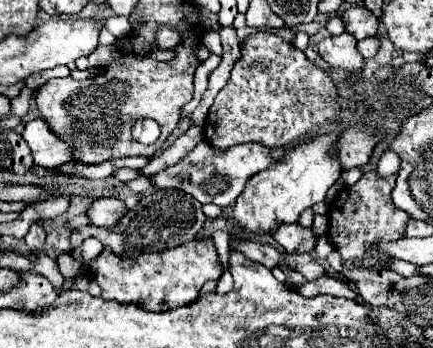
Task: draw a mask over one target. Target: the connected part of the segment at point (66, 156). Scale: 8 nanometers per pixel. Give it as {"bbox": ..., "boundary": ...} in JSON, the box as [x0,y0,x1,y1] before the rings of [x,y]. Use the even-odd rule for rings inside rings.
{"bbox":[22,120,76,168],"boundary":[[[44,120],[28,122],[22,136],[32,150],[34,164],[58,168],[62,164],[76,162],[76,158],[72,158],[72,146],[68,146],[62,138],[56,138],[56,134],[48,130],[48,124]]]}

